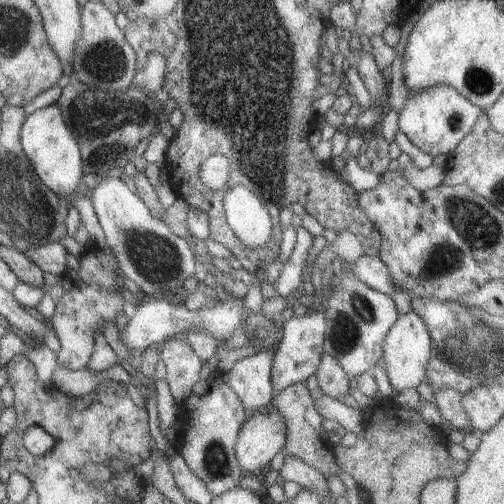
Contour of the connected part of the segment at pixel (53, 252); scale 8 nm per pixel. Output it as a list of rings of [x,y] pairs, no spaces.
[[[51,242],[36,247],[31,246],[31,248],[19,250],[19,252],[23,253],[33,264],[36,264],[42,273],[51,272],[51,274],[65,279],[65,256],[67,256],[67,252],[59,242]]]

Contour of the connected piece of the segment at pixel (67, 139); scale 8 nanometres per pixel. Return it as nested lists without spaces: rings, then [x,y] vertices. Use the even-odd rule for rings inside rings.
[[[57,104],[39,108],[35,112],[26,115],[21,128],[19,129],[19,144],[23,154],[28,158],[33,172],[39,178],[39,182],[59,198],[67,200],[73,195],[73,190],[82,181],[83,164],[81,151],[76,140],[64,124]]]

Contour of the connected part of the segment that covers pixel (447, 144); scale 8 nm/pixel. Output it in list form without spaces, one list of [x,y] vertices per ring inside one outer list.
[[[437,84],[433,88],[425,88],[421,92],[408,94],[403,107],[398,112],[398,130],[403,132],[407,140],[432,157],[437,154],[449,155],[477,122],[477,118],[483,114],[483,110],[473,106],[467,98],[463,98],[459,92],[445,84]]]

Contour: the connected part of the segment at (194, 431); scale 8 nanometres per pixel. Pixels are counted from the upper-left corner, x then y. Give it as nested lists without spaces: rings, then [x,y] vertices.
[[[217,368],[203,380],[197,380],[183,400],[185,424],[183,428],[183,444],[179,448],[179,456],[183,458],[189,472],[203,481],[207,492],[219,496],[238,485],[243,475],[235,456],[233,446],[237,432],[245,422],[244,406],[237,395],[227,386],[224,376]]]

